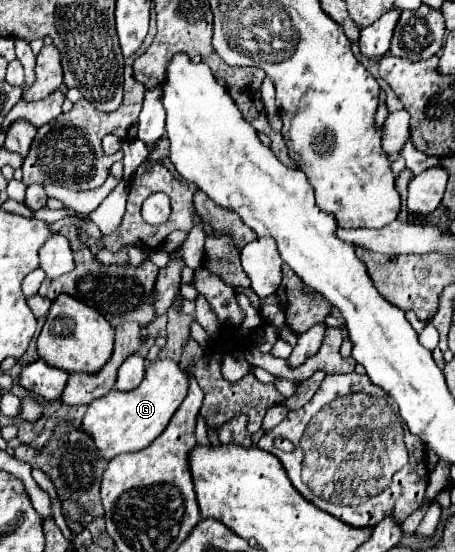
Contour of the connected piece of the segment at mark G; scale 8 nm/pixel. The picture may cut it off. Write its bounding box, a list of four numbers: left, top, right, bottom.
[81,360,187,460]

